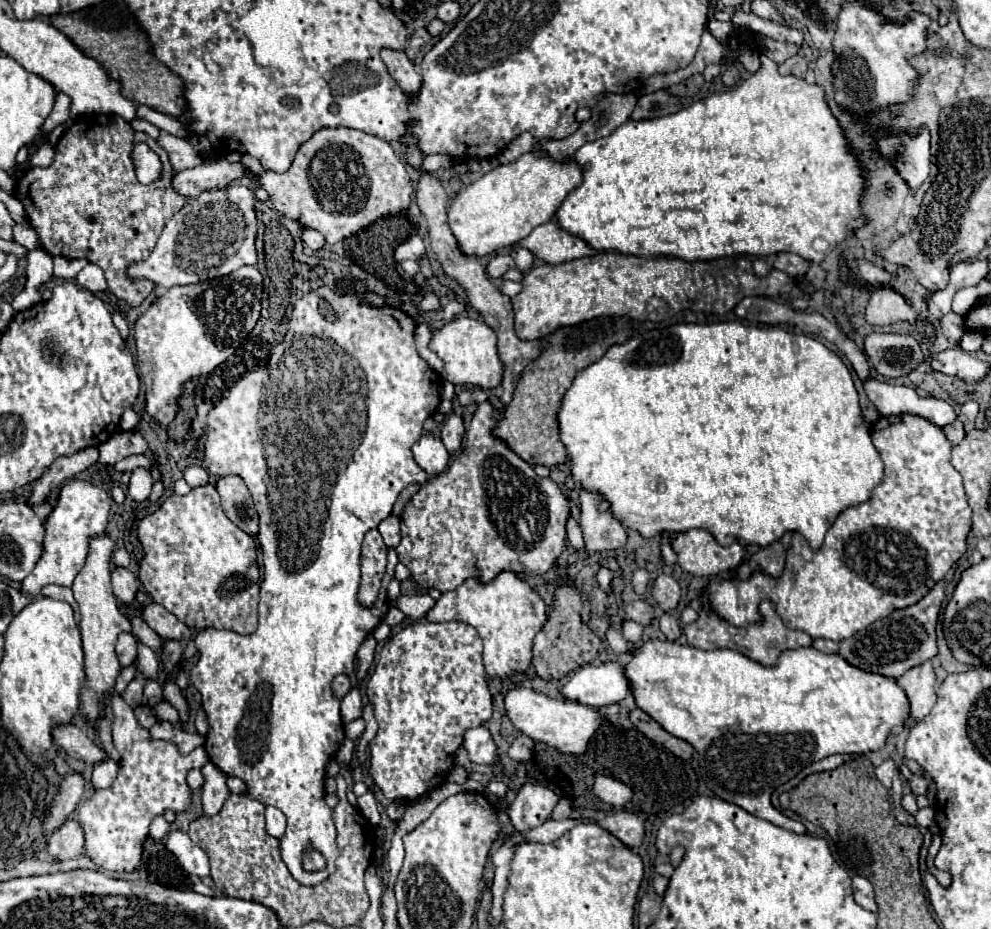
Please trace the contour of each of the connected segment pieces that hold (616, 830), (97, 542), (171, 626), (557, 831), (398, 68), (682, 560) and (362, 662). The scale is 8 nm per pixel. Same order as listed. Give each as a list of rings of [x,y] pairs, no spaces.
[[[627,811],[607,815],[595,823],[599,827],[603,827],[605,831],[609,831],[611,835],[615,835],[629,849],[639,847],[643,835],[645,835],[645,823],[635,813],[627,813]]]
[[[107,535],[93,537],[89,541],[89,555],[83,565],[83,569],[77,573],[73,581],[73,593],[75,601],[79,603],[81,611],[81,637],[83,637],[83,651],[85,651],[85,683],[81,691],[81,703],[83,703],[83,713],[97,723],[99,713],[103,711],[103,693],[113,693],[115,679],[121,671],[117,655],[115,655],[115,641],[121,631],[131,631],[129,619],[119,613],[117,609],[117,599],[111,591],[111,553],[113,553],[113,539]]]
[[[149,603],[141,607],[141,617],[143,621],[155,629],[163,639],[189,639],[191,633],[187,629],[185,623],[181,623],[179,619],[175,619],[173,613],[169,613],[165,607],[161,607],[159,603]]]
[[[547,819],[541,827],[535,827],[527,833],[527,841],[539,841],[539,843],[551,843],[559,839],[565,831],[573,829],[577,823],[587,823],[589,819],[563,819],[563,821],[553,821]]]
[[[383,49],[381,51],[381,59],[389,69],[389,75],[397,81],[397,85],[401,87],[401,91],[405,91],[405,95],[413,97],[417,95],[417,91],[421,89],[423,77],[421,73],[413,67],[413,63],[407,59],[405,53],[401,51],[393,51],[393,49]]]
[[[705,529],[681,531],[671,541],[677,553],[677,565],[697,577],[723,575],[733,571],[745,559],[745,549],[737,541],[729,547],[721,547],[715,537]]]
[[[369,635],[367,639],[365,639],[365,643],[359,647],[359,651],[357,651],[357,661],[359,661],[359,677],[363,677],[363,675],[367,675],[367,669],[369,669],[369,665],[373,663],[373,651],[375,651],[375,645],[377,645],[377,641],[373,639],[373,635]]]

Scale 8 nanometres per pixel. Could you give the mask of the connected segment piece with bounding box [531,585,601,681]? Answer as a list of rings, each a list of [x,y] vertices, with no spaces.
[[[559,585],[555,589],[549,619],[533,641],[533,659],[531,659],[531,663],[533,663],[533,667],[535,667],[535,671],[541,679],[545,679],[545,681],[561,679],[567,673],[579,669],[581,665],[585,665],[585,663],[589,663],[597,657],[601,641],[593,631],[589,631],[587,625],[583,625],[583,621],[579,617],[581,605],[583,605],[581,591],[577,587],[561,587]]]

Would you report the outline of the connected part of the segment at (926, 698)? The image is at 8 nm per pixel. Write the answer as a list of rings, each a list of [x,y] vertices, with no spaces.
[[[929,659],[929,663],[911,667],[897,681],[905,689],[909,701],[911,701],[911,719],[907,721],[907,725],[911,725],[913,721],[921,721],[931,711],[933,703],[937,701],[937,695],[935,695],[937,677],[935,677],[935,669],[933,669],[933,661]]]

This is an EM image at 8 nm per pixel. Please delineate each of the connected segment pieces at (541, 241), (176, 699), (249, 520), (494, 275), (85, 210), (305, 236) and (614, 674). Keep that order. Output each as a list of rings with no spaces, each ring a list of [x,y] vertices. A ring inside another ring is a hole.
[[[549,221],[549,223],[535,227],[525,239],[515,243],[513,247],[529,249],[535,257],[539,257],[539,259],[543,259],[545,263],[551,263],[551,265],[597,253],[583,239],[561,229],[555,221]]]
[[[171,679],[163,681],[163,699],[179,711],[179,721],[181,721],[181,725],[185,725],[189,719],[189,703],[187,703],[185,695],[181,693],[181,689]]]
[[[227,475],[227,477],[221,477],[215,487],[221,497],[221,507],[223,507],[225,515],[239,529],[243,529],[249,535],[255,535],[259,531],[259,527],[257,527],[259,517],[253,507],[253,499],[251,499],[251,493],[249,493],[245,481],[237,475]]]
[[[497,253],[487,263],[487,275],[491,279],[499,279],[507,269],[513,269],[513,267],[515,267],[515,261],[509,253]]]
[[[103,113],[103,119],[99,115],[83,115],[77,117],[73,125],[67,127],[65,133],[61,135],[59,143],[55,145],[55,161],[51,167],[27,167],[23,171],[23,175],[17,179],[15,197],[23,203],[27,221],[35,229],[43,251],[47,251],[53,257],[55,255],[67,259],[83,257],[89,263],[95,263],[97,267],[103,269],[109,291],[119,299],[127,301],[127,305],[139,307],[155,289],[155,283],[147,279],[129,281],[125,277],[125,269],[129,267],[129,263],[141,261],[153,251],[165,223],[187,203],[183,195],[177,195],[177,191],[173,191],[171,179],[173,179],[173,167],[169,163],[167,153],[147,133],[133,131],[133,127],[119,115]],[[137,141],[147,143],[161,157],[163,163],[163,177],[153,181],[151,185],[141,185],[135,177],[131,149],[133,143]]]
[[[307,227],[301,229],[301,239],[311,249],[321,249],[325,245],[325,237],[319,231],[313,231],[313,229],[307,229]]]
[[[611,661],[581,667],[561,687],[561,693],[577,703],[589,707],[603,707],[623,701],[627,695],[631,695],[631,687],[629,679],[625,679],[623,663]]]

